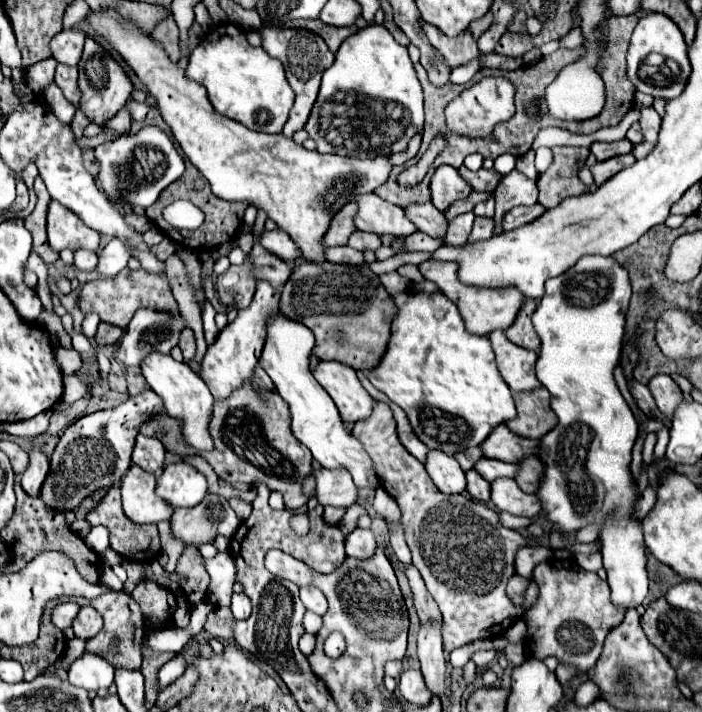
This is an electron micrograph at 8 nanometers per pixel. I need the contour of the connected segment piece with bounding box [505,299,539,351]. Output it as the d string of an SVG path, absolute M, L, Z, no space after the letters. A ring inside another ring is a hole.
M525 299L525 303L523 303L523 307L519 309L513 325L505 329L505 335L507 335L515 345L525 347L525 349L533 349L533 351L539 349L539 335L535 335L533 323L531 323L531 315L533 315L535 307L537 307L535 299Z

